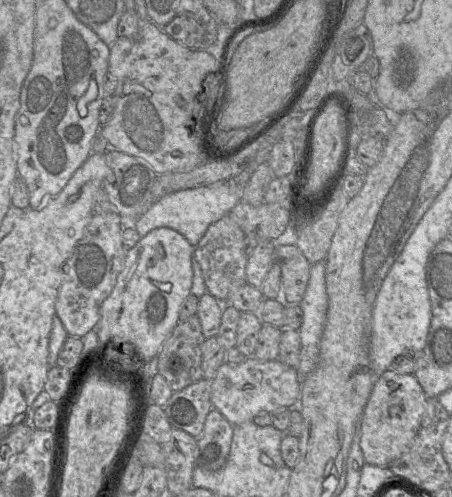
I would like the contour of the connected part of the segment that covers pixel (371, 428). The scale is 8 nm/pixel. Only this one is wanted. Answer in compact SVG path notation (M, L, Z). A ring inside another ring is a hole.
M388 369L377 377L359 422L360 447L365 463L388 467L410 448L425 412L426 400L427 396L414 374L400 374Z

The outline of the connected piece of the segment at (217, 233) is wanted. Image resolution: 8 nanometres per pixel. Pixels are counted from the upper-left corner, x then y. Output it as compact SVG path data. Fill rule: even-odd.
M223 216L211 224L194 250L194 257L201 267L204 282L209 292L222 304L227 302L231 291L246 284L246 265L248 258L244 252L245 233L229 216Z

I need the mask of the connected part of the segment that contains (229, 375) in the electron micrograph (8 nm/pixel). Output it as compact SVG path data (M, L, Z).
M247 357L244 362L238 365L223 363L211 380L212 408L217 409L232 425L253 422L253 418L261 411L274 412L277 409L298 407L301 383L302 377L297 369L286 365L279 359L261 361L255 357Z

